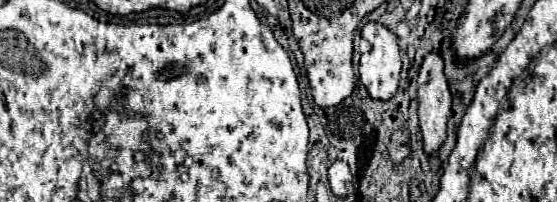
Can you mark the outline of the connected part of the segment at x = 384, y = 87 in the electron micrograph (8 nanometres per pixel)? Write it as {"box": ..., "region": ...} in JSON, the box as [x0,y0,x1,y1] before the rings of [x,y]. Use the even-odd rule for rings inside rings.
{"box":[360,23,402,99],"region":[[[366,23],[362,39],[372,45],[372,51],[360,59],[360,81],[372,99],[390,99],[398,89],[402,71],[398,39],[382,23]]]}

